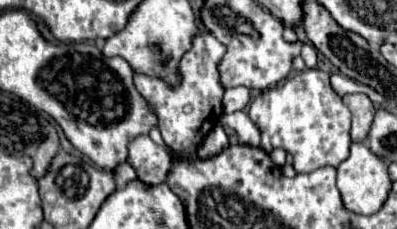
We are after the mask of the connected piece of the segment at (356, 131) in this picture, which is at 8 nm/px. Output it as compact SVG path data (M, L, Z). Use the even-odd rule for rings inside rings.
M350 93L350 95L344 95L342 99L352 113L352 131L350 131L352 139L354 141L366 141L370 123L372 123L374 113L376 113L374 103L364 93Z

